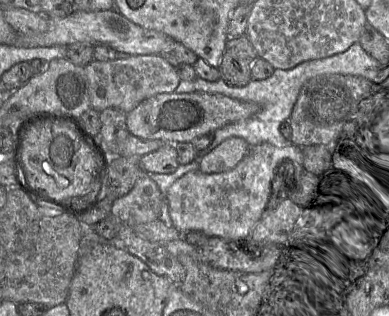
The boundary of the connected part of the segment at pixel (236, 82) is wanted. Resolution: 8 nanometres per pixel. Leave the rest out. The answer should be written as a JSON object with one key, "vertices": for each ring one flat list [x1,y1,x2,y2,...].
{"vertices":[[247,35,229,38,219,66,221,78,232,86,246,86,252,80,251,65,257,57]]}

